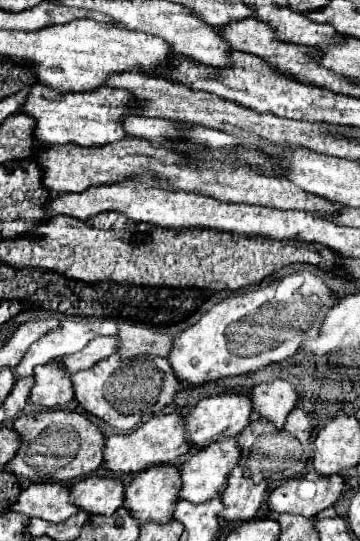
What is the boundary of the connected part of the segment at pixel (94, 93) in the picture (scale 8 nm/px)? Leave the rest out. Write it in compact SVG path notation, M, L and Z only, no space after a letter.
M36 82L34 86L30 86L30 94L26 96L26 106L22 106L22 112L30 114L36 120L34 138L38 138L38 142L42 144L74 142L80 146L102 146L124 138L122 118L130 114L130 106L132 94L126 90L102 86L102 90L90 90L90 94L56 94L54 88Z

